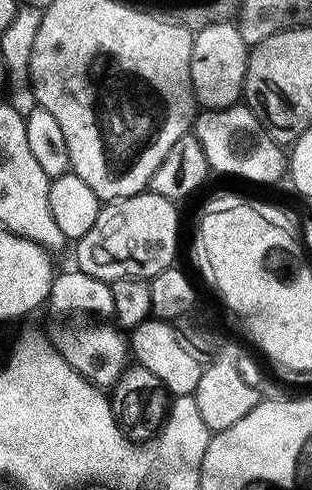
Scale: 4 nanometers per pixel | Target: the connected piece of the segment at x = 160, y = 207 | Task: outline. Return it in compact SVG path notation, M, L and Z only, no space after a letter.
M150 191L100 204L93 227L89 227L89 231L85 231L85 235L74 242L74 268L85 275L93 275L93 279L101 279L108 283L125 277L140 279L156 277L161 271L176 264L175 252L179 249L179 209L180 206L165 199L165 195L157 195Z

